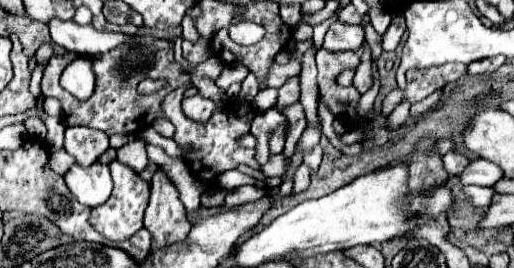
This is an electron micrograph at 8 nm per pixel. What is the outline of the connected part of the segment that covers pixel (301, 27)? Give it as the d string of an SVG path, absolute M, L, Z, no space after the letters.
M300 21L293 30L293 39L296 42L310 40L313 36L313 27Z

